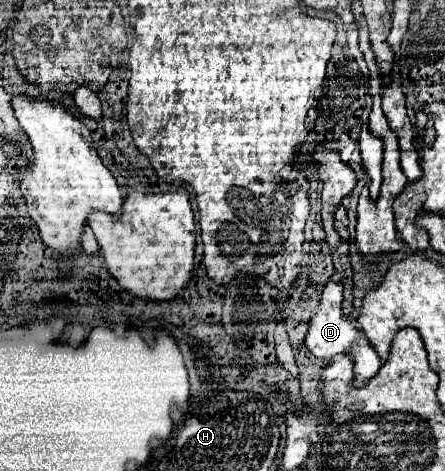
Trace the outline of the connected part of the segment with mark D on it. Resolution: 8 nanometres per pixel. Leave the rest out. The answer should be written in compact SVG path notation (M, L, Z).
M330 280L326 286L324 286L324 292L322 292L322 298L320 298L320 306L318 306L318 312L316 316L310 320L308 324L308 334L306 334L306 340L304 340L306 348L316 356L316 358L322 358L322 360L332 360L332 356L336 354L348 354L354 362L354 386L360 388L360 386L366 386L368 380L372 380L376 376L376 372L380 370L380 358L376 354L376 350L372 348L372 344L366 340L364 332L358 330L354 326L354 322L350 322L344 314L342 314L342 284L340 282L334 282Z

